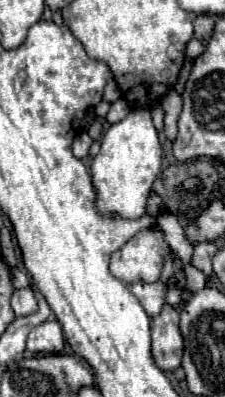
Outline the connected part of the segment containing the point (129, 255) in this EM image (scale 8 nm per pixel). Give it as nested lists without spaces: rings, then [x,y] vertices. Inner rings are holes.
[[[147,228],[137,232],[123,248],[119,248],[113,256],[111,256],[111,274],[115,278],[119,278],[125,284],[131,282],[157,282],[159,274],[161,274],[161,266],[163,266],[163,254],[169,250],[169,246],[163,240],[163,234],[155,228]]]

